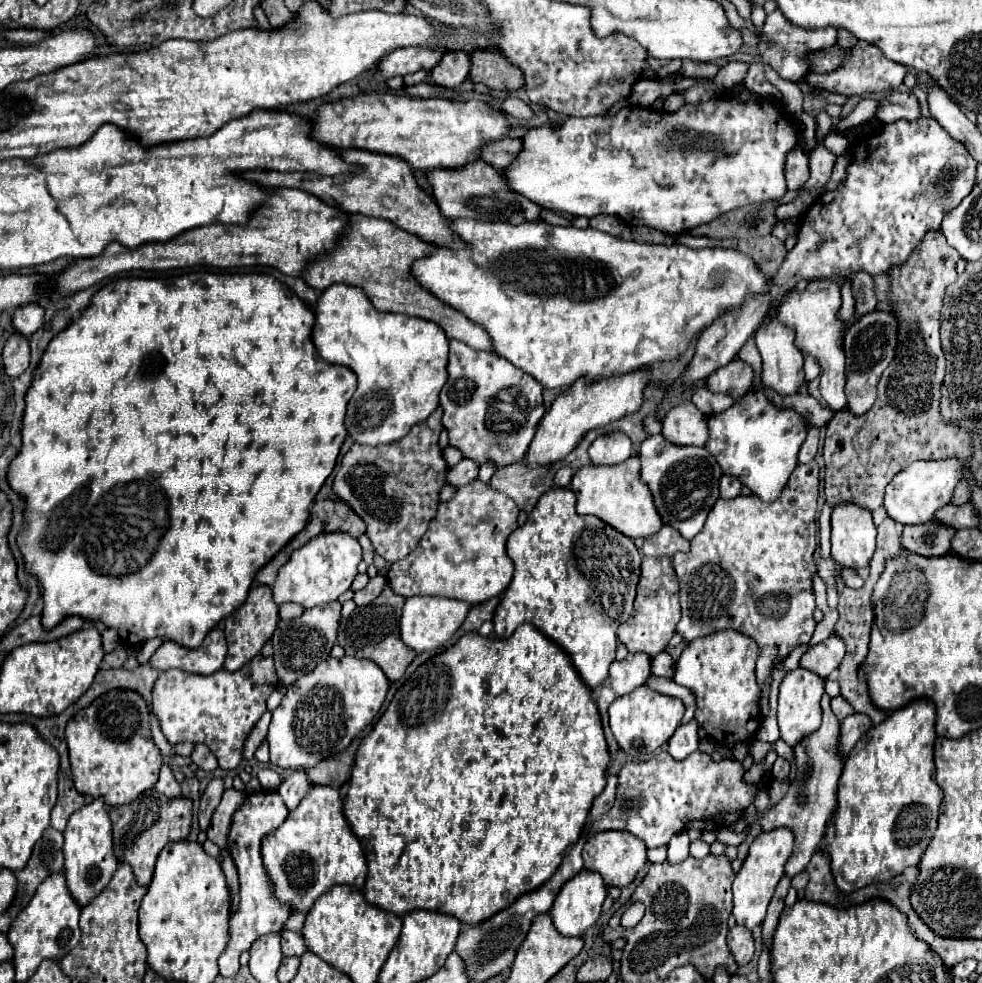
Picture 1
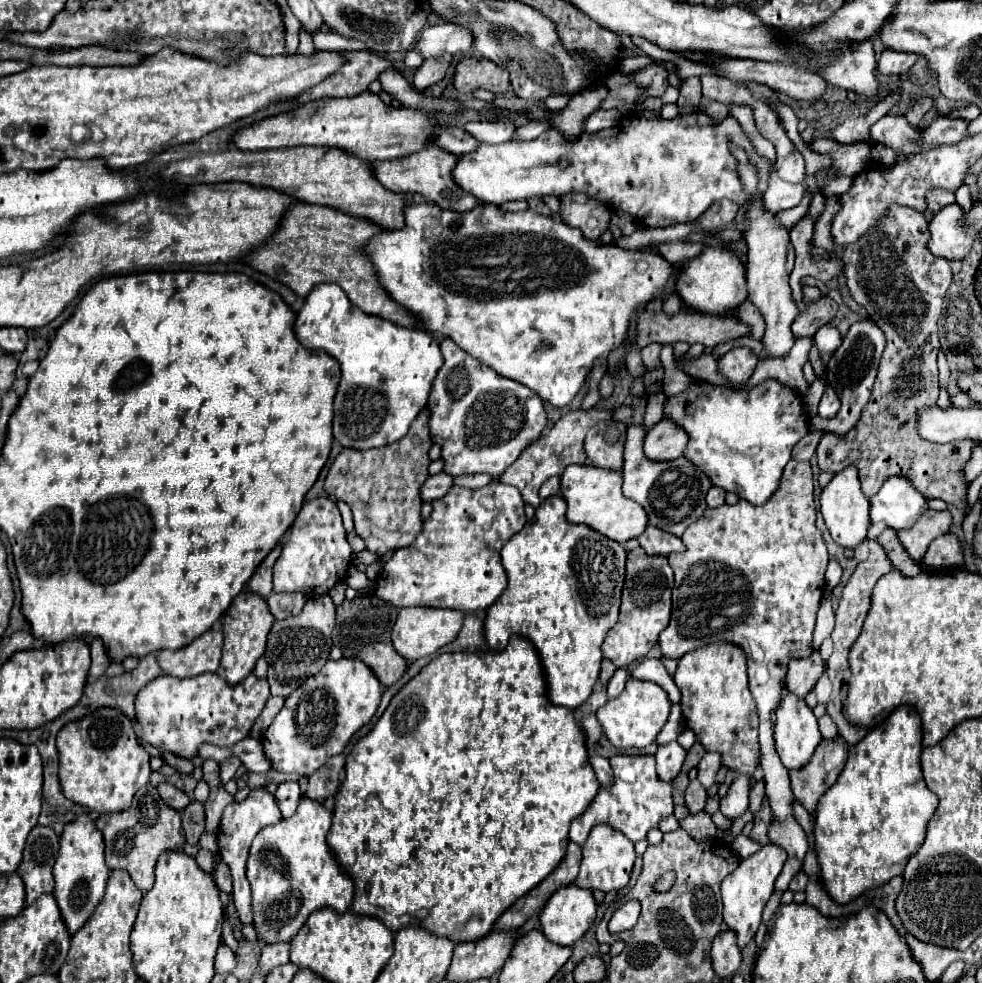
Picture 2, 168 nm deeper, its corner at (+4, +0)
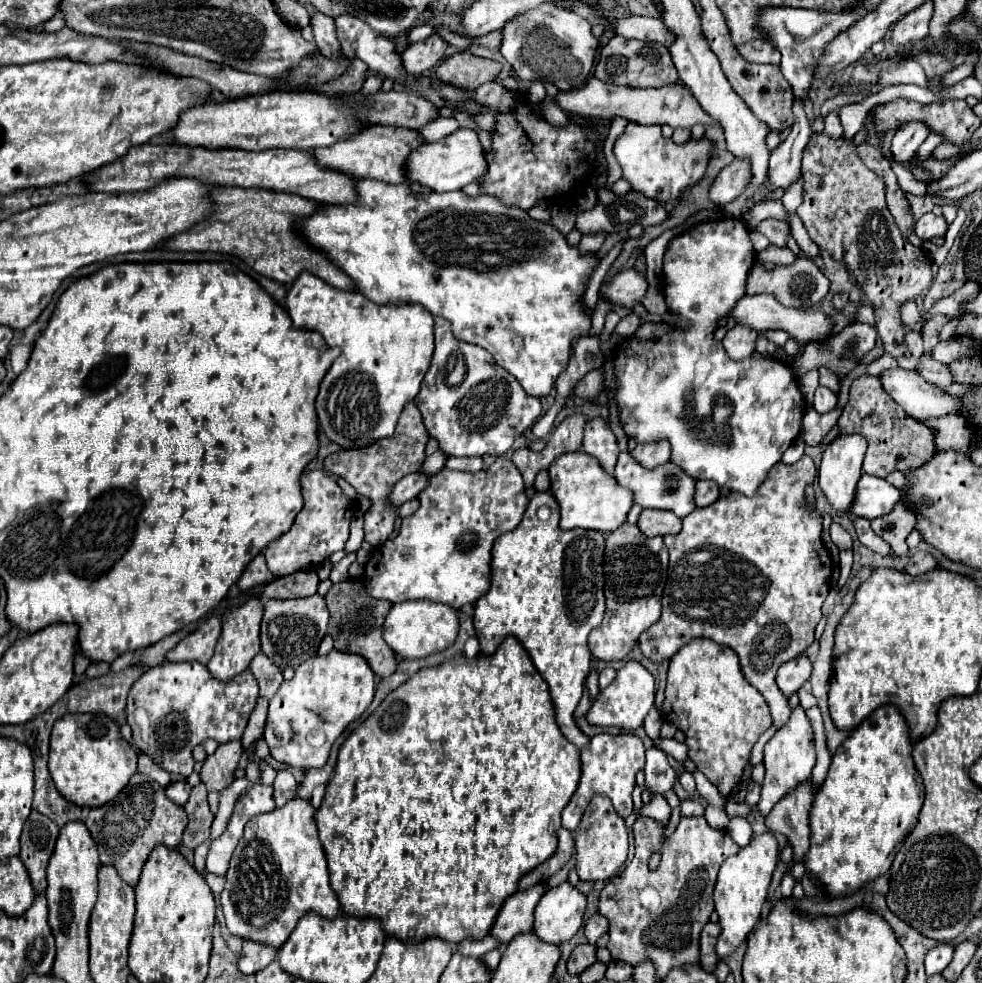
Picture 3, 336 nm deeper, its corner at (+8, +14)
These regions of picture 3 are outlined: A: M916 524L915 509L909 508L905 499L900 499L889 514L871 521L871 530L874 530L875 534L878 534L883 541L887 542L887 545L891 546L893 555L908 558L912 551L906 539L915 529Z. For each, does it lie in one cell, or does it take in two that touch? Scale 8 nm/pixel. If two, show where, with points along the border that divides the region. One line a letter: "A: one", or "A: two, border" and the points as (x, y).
A: one

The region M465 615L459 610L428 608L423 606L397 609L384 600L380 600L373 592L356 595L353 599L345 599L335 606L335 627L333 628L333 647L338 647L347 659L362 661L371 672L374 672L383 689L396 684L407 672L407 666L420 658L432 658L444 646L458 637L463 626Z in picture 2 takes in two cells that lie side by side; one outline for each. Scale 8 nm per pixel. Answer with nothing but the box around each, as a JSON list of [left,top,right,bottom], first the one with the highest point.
[[333,592,409,689],[391,606,465,663]]

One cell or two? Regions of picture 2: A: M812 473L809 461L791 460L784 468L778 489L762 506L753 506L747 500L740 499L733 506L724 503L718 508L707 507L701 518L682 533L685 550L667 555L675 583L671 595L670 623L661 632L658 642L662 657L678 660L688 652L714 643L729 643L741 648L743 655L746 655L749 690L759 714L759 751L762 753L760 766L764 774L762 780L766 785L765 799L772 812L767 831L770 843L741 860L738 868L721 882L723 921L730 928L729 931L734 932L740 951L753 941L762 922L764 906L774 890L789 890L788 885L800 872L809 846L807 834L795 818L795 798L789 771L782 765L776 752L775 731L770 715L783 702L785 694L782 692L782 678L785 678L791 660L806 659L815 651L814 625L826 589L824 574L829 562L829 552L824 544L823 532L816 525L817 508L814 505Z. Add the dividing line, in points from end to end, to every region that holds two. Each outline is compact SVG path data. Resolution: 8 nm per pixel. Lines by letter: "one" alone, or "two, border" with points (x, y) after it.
A: two, border (770, 843), (776, 843), (786, 854), (785, 862), (774, 882), (775, 889)

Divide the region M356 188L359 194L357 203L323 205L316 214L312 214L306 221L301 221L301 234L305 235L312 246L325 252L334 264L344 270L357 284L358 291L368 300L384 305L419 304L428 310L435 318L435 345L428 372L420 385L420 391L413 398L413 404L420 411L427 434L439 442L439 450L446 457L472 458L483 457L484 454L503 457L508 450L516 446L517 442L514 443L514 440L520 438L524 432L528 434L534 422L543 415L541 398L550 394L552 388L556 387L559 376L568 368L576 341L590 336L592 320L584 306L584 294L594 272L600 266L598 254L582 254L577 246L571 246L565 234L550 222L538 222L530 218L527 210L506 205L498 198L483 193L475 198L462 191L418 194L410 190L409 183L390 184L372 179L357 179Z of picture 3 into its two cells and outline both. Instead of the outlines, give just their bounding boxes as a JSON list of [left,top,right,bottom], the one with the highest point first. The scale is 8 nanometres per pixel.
[[301,179,600,398],[413,317,544,458]]

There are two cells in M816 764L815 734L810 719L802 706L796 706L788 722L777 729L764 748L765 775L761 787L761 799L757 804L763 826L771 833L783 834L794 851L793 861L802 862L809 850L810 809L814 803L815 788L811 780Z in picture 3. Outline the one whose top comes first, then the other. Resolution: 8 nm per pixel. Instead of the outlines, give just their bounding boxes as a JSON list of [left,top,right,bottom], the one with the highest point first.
[[757,706,816,818],[763,780,815,862]]

